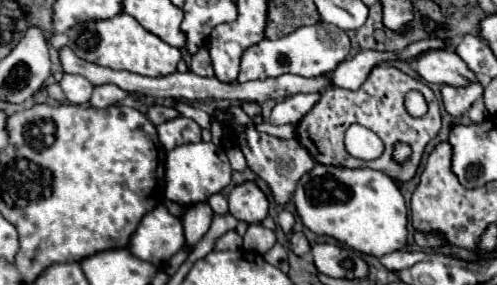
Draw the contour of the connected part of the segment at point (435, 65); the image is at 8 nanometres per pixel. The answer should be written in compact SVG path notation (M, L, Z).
M428 51L414 61L420 77L428 83L438 85L452 85L452 87L466 87L478 81L476 73L468 69L468 65L452 51Z

